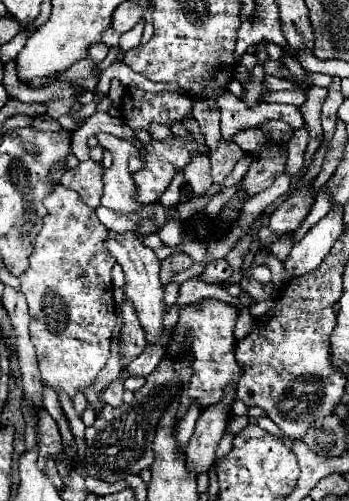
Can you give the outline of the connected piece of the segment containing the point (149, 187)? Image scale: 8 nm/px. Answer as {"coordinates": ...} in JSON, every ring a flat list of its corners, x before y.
{"coordinates":[[171,137,167,141,153,141,151,145,145,145,145,149,145,167,133,173,137,185,137,201,155,203,171,183,175,169,183,169,191,155,199,151,199,147,193,137,187,141]]}

